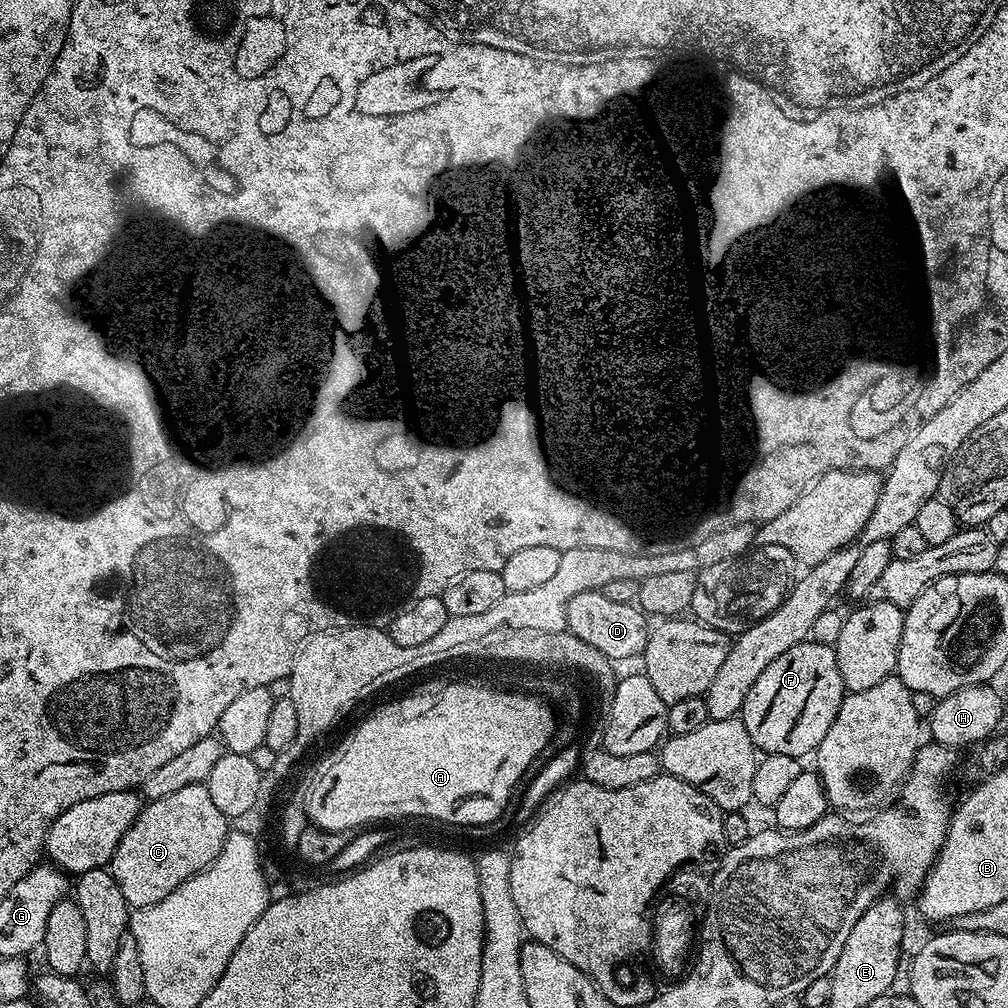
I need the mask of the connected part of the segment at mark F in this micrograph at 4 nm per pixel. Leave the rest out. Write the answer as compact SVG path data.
M807 639L798 646L790 646L786 654L778 654L766 670L762 670L758 682L750 686L746 694L742 719L750 738L754 741L761 753L790 754L797 758L815 753L823 738L830 730L835 715L846 695L846 689L842 682L842 674L838 674L838 662L836 661L836 649L831 644L815 644L812 639Z

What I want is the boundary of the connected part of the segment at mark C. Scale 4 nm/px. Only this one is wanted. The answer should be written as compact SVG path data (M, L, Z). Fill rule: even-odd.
M203 783L182 786L182 790L174 790L174 794L166 794L162 798L145 803L130 830L122 834L122 842L118 842L110 865L112 877L118 882L118 890L122 890L122 898L126 898L129 909L162 902L162 898L166 898L170 890L178 890L182 882L212 865L228 837L228 824L229 817L224 816L218 806L214 806L214 801Z

